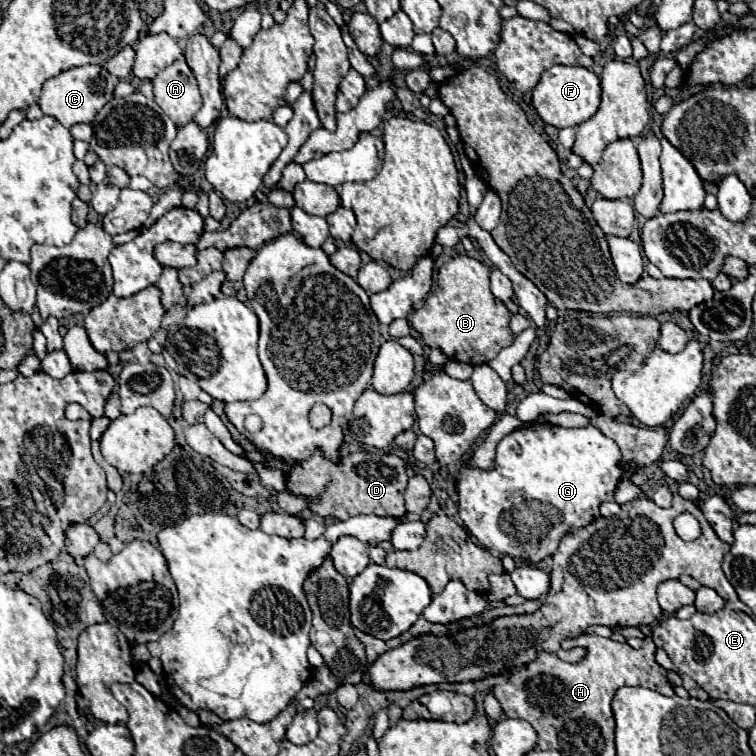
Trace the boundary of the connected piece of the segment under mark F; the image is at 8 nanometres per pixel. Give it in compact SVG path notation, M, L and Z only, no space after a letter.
M556 64L548 68L542 74L540 82L534 86L532 104L546 124L552 124L556 128L578 126L580 122L592 118L600 106L600 80L592 70L584 66Z

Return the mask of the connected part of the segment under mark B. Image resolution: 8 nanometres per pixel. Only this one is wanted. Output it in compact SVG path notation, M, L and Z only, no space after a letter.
M456 256L438 268L438 290L430 292L424 306L410 316L410 324L420 332L428 348L442 350L450 360L466 364L486 364L514 342L508 326L508 308L490 292L490 266L470 256Z

